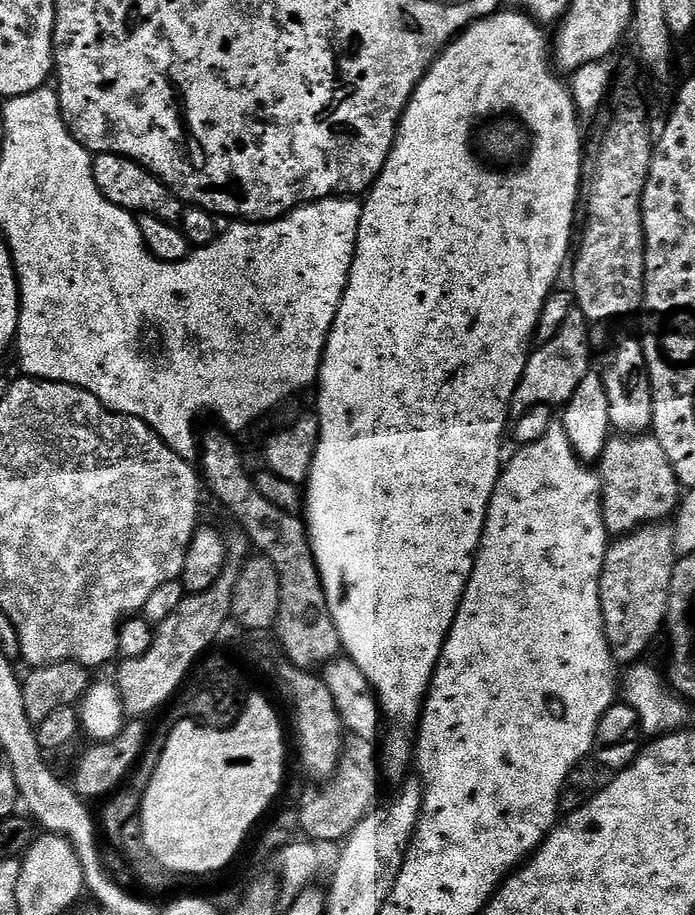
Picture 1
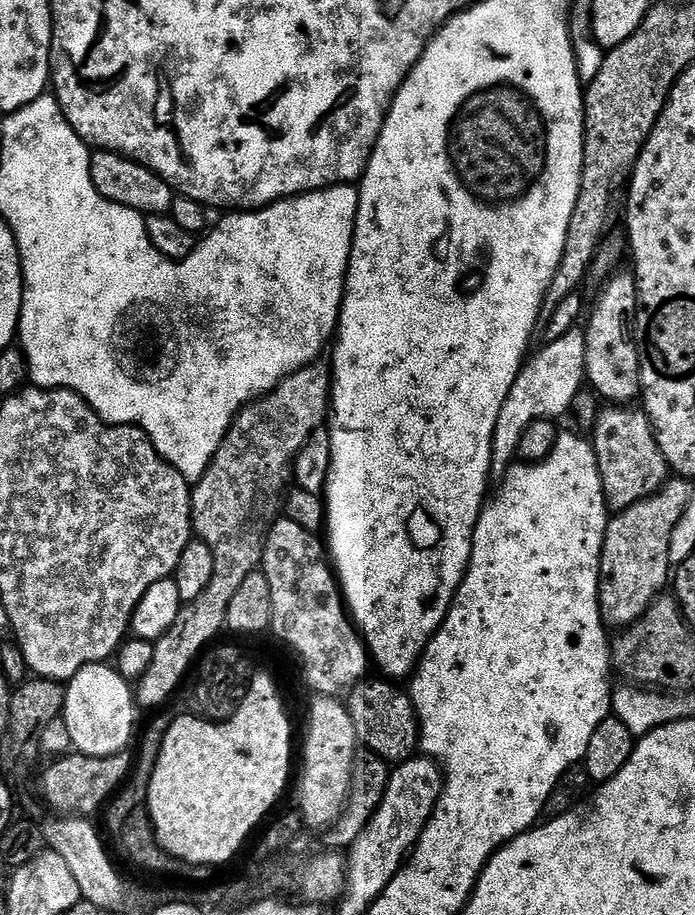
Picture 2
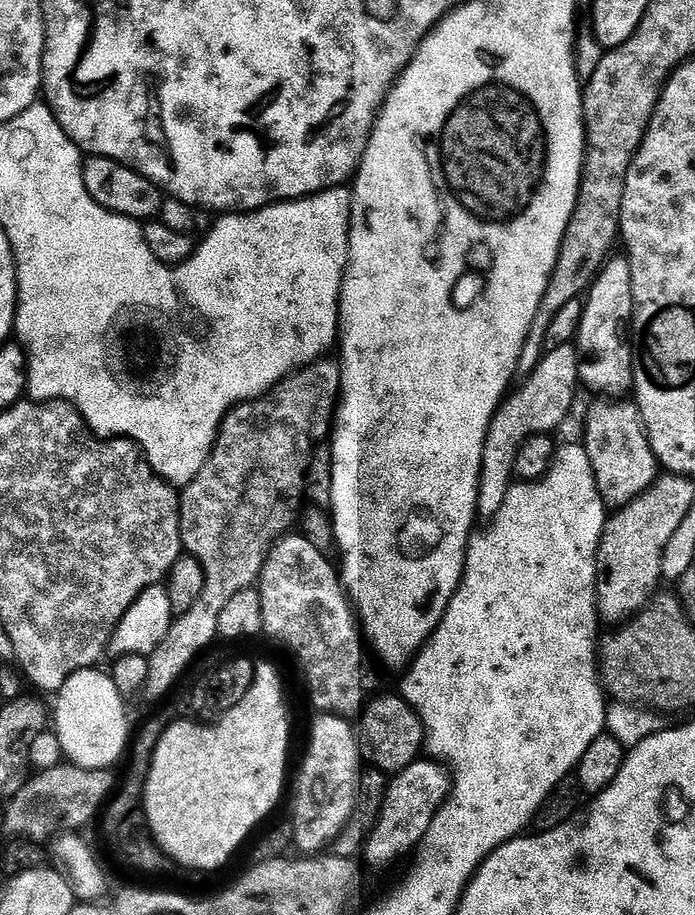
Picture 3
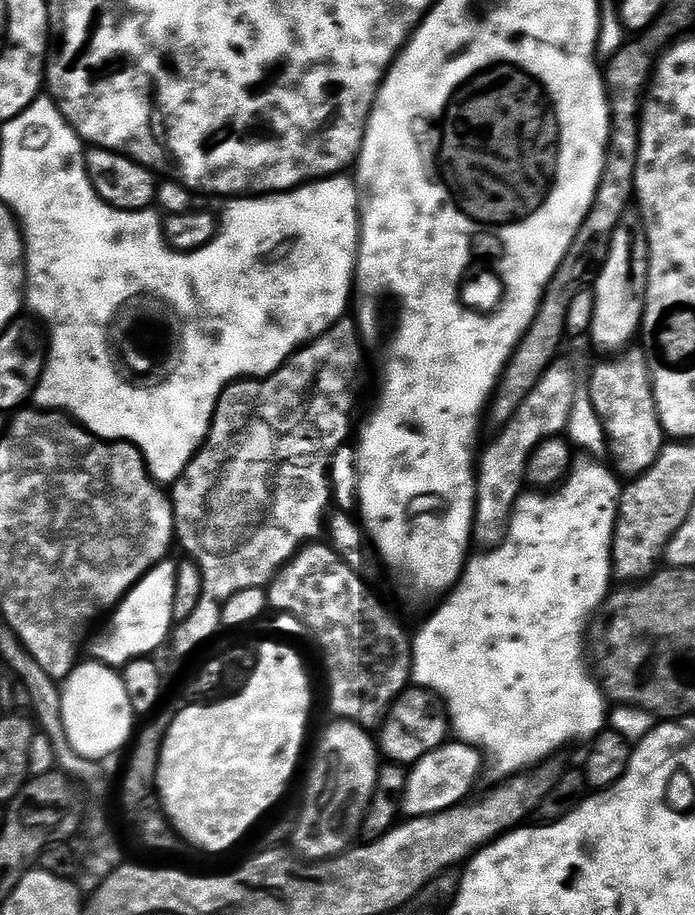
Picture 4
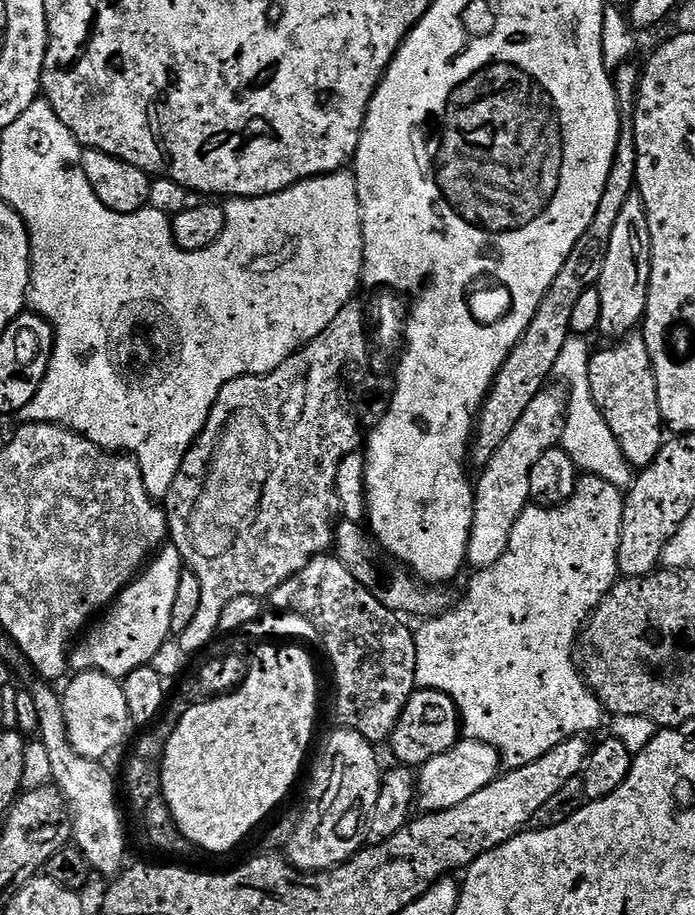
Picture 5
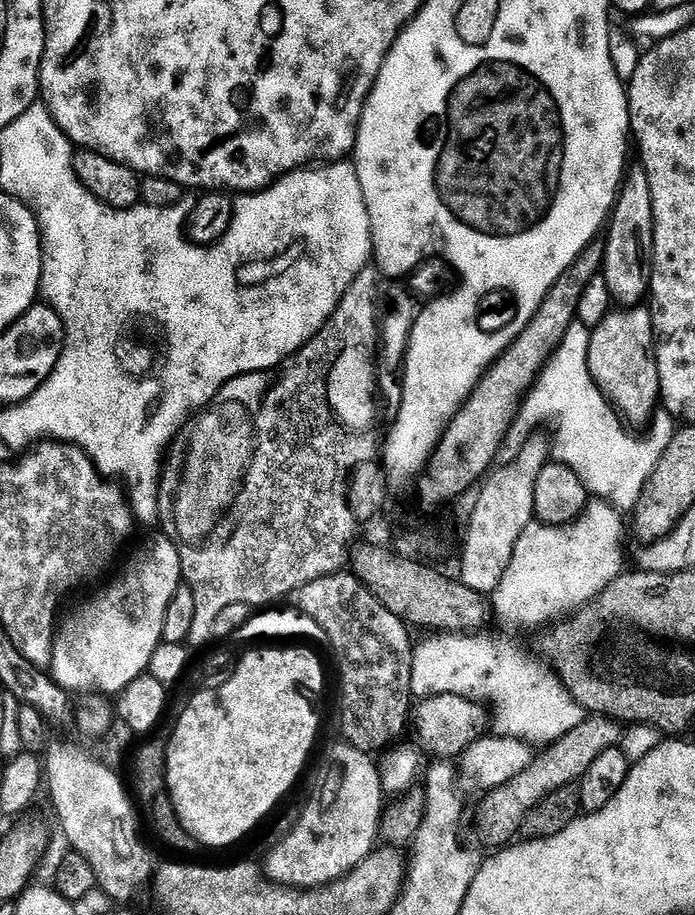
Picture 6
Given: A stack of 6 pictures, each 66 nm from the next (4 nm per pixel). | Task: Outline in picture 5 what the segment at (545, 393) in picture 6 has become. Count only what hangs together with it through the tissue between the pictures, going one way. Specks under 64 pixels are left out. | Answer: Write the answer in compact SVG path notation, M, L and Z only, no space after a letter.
M576 338L569 339L567 343L566 355L558 368L559 374L566 383L576 384L572 388L572 401L568 400L566 404L566 427L562 439L564 451L581 473L602 478L621 490L627 489L634 479L634 469L622 454L612 431L606 426L604 415L592 400L592 387L588 384L586 352L584 356Z

